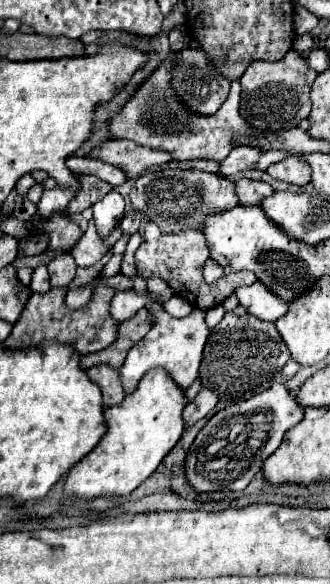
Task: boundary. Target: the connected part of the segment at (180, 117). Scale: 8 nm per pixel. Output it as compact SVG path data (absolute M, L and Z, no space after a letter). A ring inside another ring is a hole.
M170 53L170 59L150 77L144 81L144 85L136 91L136 95L128 101L128 105L124 105L124 109L114 115L114 121L110 121L112 127L112 135L116 139L132 139L138 145L150 147L150 149L164 149L168 153L174 155L174 161L192 161L192 159L208 159L208 161L224 161L224 157L228 157L228 153L232 151L232 137L236 133L252 133L256 131L254 127L250 127L250 123L246 119L240 117L238 107L240 107L241 85L240 79L231 82L230 95L226 99L226 103L220 107L220 111L212 117L196 117L192 113L188 113L188 109L184 109L184 105L180 105L180 101L176 101L174 93L172 93L172 83L170 83L170 69L172 69L172 57L174 53Z

